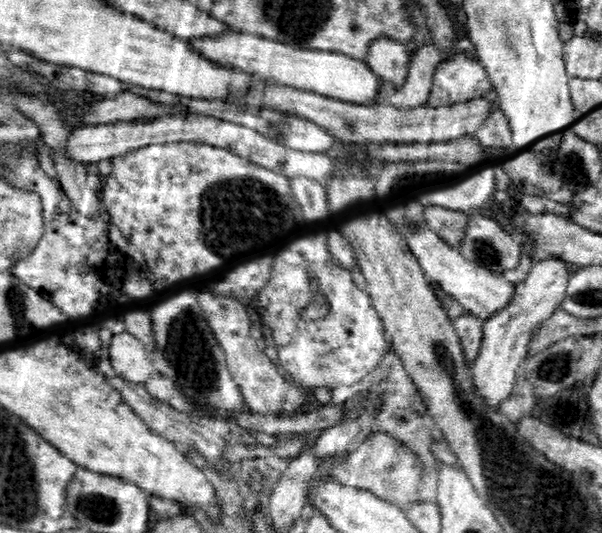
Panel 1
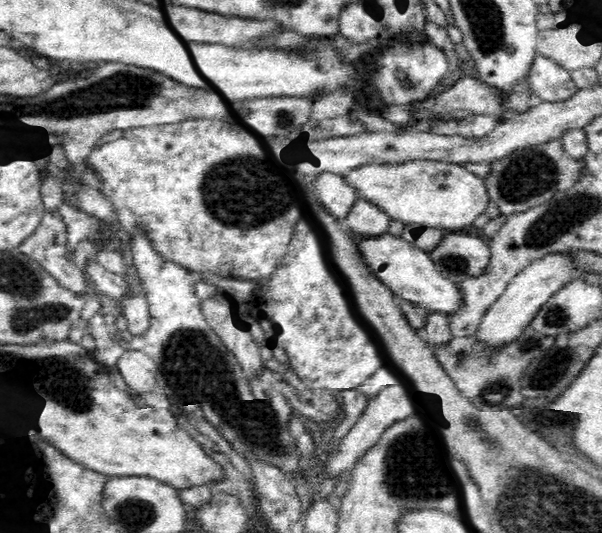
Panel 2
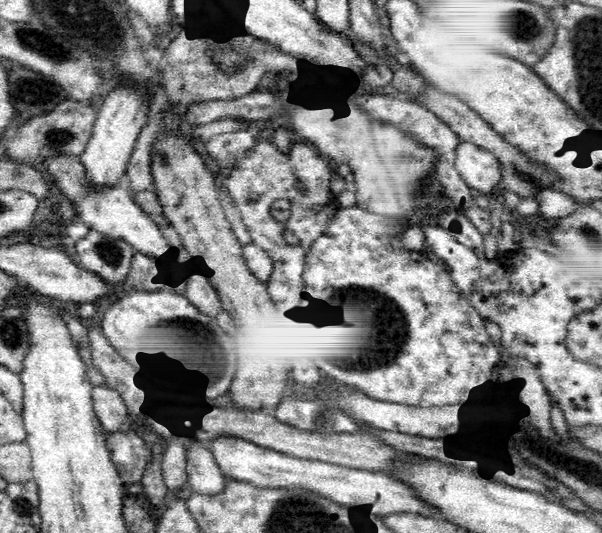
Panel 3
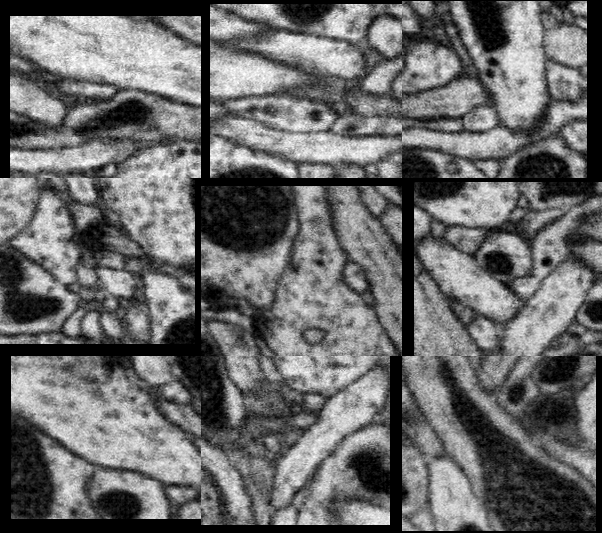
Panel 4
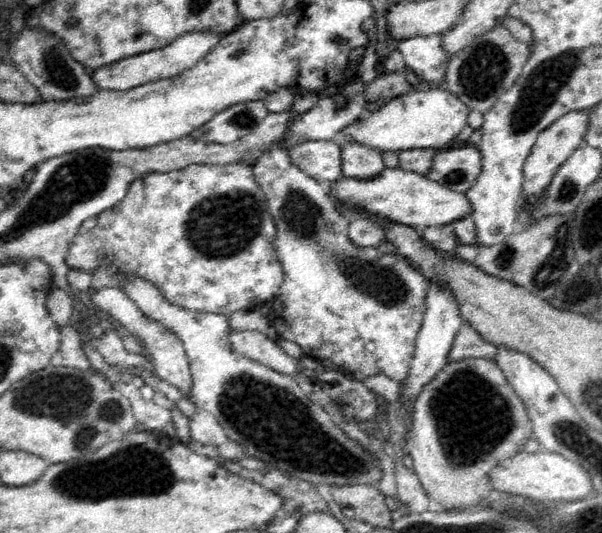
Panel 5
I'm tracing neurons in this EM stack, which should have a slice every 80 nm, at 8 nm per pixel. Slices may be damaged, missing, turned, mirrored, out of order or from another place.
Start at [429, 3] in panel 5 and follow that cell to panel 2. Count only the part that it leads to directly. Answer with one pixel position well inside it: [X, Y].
[468, 97]

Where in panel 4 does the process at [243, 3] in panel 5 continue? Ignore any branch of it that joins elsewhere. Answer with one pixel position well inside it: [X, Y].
[390, 37]

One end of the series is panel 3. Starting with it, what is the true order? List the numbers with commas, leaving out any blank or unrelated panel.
3, 1, 4, 2, 5

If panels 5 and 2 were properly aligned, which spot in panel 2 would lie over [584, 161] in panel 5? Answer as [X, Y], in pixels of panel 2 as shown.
[577, 297]

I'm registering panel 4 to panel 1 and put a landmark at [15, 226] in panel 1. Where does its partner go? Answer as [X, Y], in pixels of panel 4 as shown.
[4, 203]

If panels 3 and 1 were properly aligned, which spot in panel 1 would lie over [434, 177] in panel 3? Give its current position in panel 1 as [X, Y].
[165, 343]

